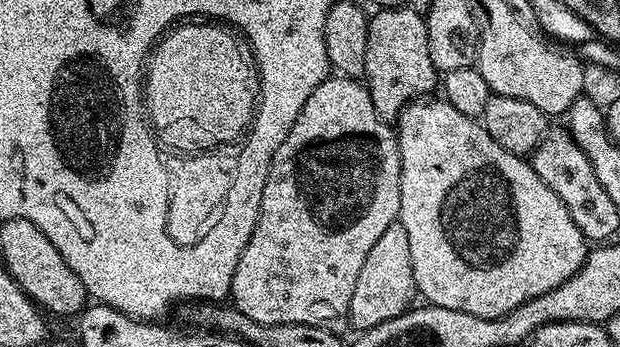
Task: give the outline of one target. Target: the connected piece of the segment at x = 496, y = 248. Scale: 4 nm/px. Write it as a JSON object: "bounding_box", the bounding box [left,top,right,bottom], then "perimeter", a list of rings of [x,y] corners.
{"bounding_box":[397,98,589,320],"perimeter":[[[416,98],[399,114],[397,121],[397,139],[399,141],[399,161],[401,162],[401,206],[399,207],[398,221],[403,224],[405,234],[409,238],[409,253],[412,259],[413,278],[415,279],[415,290],[420,297],[424,296],[428,305],[444,308],[445,310],[461,310],[474,316],[479,316],[483,320],[498,320],[507,312],[521,307],[525,302],[561,286],[583,265],[584,258],[587,257],[589,244],[577,230],[573,218],[569,218],[569,210],[541,182],[541,178],[531,169],[530,163],[524,157],[514,156],[509,150],[505,150],[483,129],[482,123],[478,119],[461,114],[461,110],[456,108],[446,100],[431,100],[435,98]]]}

